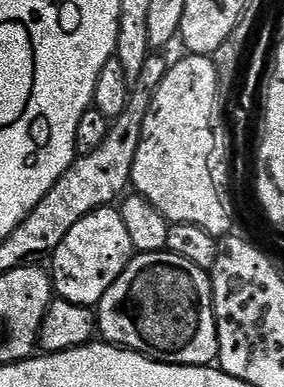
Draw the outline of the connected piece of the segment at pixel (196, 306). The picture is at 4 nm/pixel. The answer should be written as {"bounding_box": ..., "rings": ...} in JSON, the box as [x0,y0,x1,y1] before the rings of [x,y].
{"bounding_box":[96,252,218,368],"rings":[[[143,252],[131,259],[130,265],[112,282],[104,298],[96,305],[96,328],[107,344],[139,352],[161,364],[179,364],[204,368],[218,359],[218,331],[214,317],[214,299],[210,273],[192,266],[192,262],[171,252]]]}

